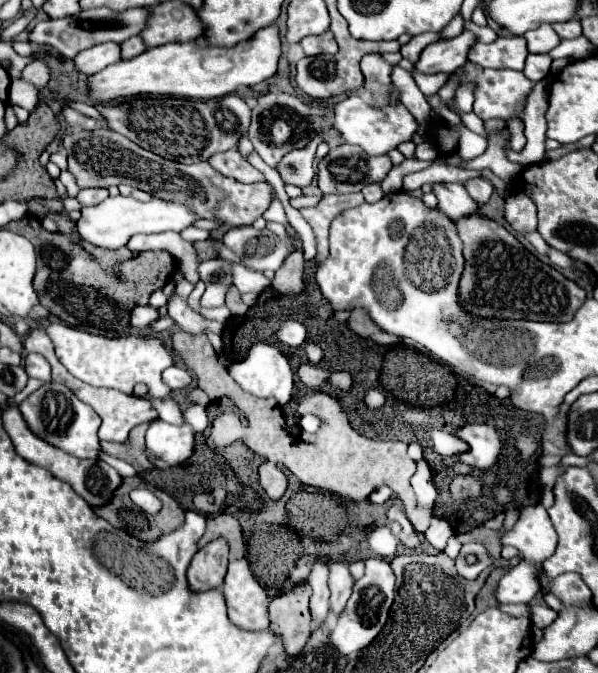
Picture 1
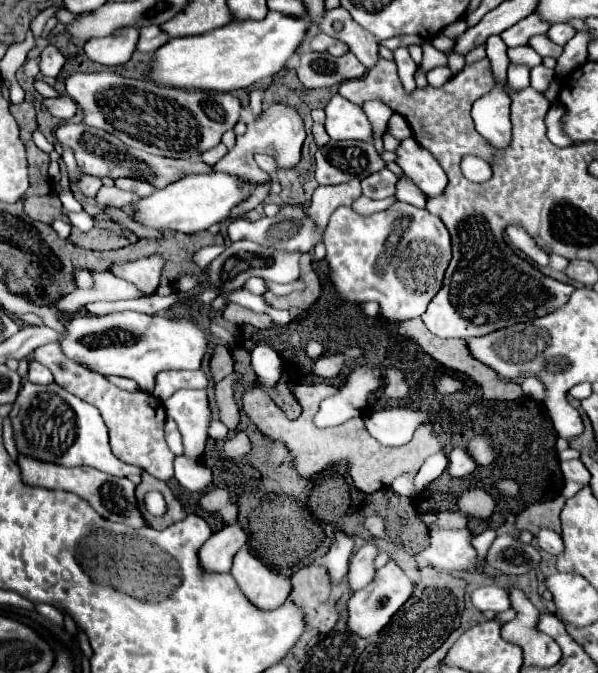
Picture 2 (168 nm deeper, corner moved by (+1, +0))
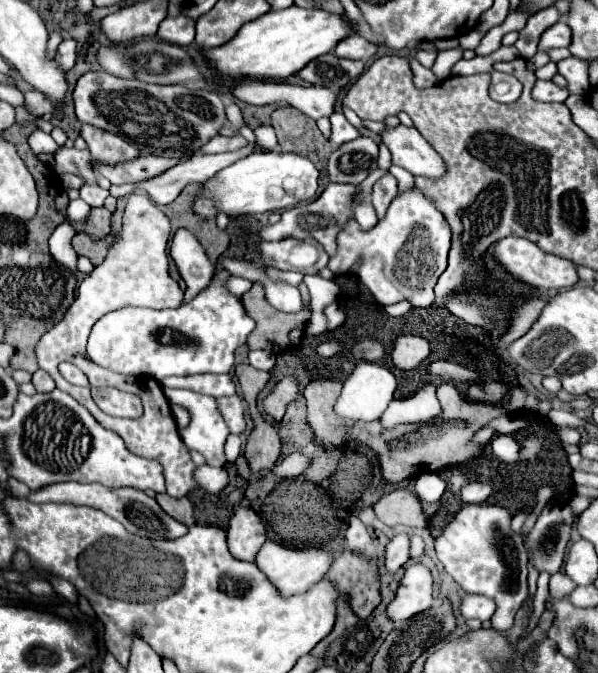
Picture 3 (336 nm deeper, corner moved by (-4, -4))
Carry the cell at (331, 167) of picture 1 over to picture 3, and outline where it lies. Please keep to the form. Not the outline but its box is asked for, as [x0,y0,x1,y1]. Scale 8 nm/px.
[329,137,379,185]

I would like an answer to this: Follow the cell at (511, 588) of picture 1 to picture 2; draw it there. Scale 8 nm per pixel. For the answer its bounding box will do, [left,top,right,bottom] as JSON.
[472,587,510,611]

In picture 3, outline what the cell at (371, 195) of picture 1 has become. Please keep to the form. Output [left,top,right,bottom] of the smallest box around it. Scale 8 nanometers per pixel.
[371,173,397,221]

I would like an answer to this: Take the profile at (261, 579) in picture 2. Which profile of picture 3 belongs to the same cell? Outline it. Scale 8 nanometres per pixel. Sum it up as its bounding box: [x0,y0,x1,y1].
[255,539,335,595]

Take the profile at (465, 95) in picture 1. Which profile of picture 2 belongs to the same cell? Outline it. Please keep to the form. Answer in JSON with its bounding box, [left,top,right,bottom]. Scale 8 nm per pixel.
[508,45,542,67]

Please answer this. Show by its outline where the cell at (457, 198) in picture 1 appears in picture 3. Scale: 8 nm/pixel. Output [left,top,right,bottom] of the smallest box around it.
[381,127,445,177]

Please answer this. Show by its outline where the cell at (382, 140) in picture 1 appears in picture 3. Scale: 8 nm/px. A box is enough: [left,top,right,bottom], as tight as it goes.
[329,113,359,147]

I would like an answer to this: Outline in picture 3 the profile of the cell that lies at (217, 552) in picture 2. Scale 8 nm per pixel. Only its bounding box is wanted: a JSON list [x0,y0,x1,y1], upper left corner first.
[227,507,267,561]

